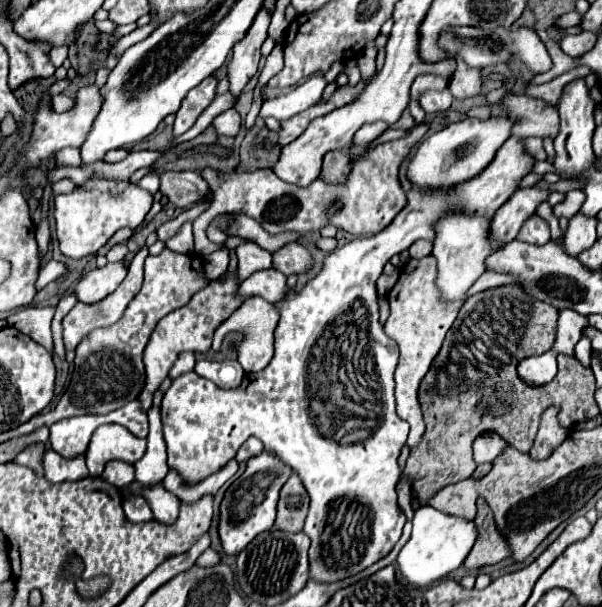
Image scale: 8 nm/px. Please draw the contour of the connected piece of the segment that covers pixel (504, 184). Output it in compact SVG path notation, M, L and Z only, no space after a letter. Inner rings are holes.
M509 138L497 152L495 160L479 174L475 176L473 180L467 180L459 186L453 186L451 190L447 190L445 194L435 194L435 192L421 192L421 190L409 190L407 192L407 206L395 216L395 220L385 228L381 230L379 234L371 236L371 238L357 238L349 244L345 244L343 248L337 248L335 252L331 252L327 258L325 258L325 264L323 264L323 270L311 280L307 282L307 286L295 294L293 290L289 290L287 298L283 302L277 302L277 310L281 314L279 318L279 324L277 324L277 330L275 330L275 358L271 360L271 364L257 372L257 374L245 374L241 386L237 388L219 388L215 386L211 380L207 378L201 378L197 376L195 372L185 372L185 374L179 374L171 388L165 392L163 396L163 408L161 408L161 414L163 414L163 430L165 430L165 442L167 447L167 464L173 470L177 470L177 474L183 478L183 482L187 486L193 486L193 484L199 484L201 480L209 478L211 474L215 474L215 470L221 470L221 466L225 466L225 462L233 460L237 450L241 448L241 444L249 438L249 436L255 436L260 438L264 444L265 450L271 450L275 452L285 464L289 464L301 478L305 490L309 492L311 496L311 506L309 506L309 514L307 514L307 520L305 520L305 526L303 526L303 532L311 538L311 548L309 548L309 564L311 564L311 578L317 580L317 582L337 582L337 580L343 580L347 576L353 576L353 574L359 574L361 570L365 570L369 564L375 564L377 560L381 560L383 556L387 556L391 552L391 548L397 544L397 540L401 538L401 532L403 532L403 526L405 526L405 514L403 510L399 508L397 504L397 492L395 492L395 486L401 478L401 468L397 464L397 458L401 454L401 448L403 444L407 442L407 434L409 434L409 424L405 420L401 420L395 412L395 396L393 396L393 390L395 390L395 382L393 382L393 372L397 368L397 362L399 362L399 350L397 350L397 344L383 332L383 326L379 324L379 304L377 304L377 290L375 290L375 282L377 278L381 276L383 272L383 266L395 256L395 254L401 254L403 250L407 250L415 240L419 238L425 238L425 240L433 240L433 224L447 212L463 212L463 214L477 214L477 216L485 216L485 218L491 218L511 196L513 192L519 188L521 180L533 172L533 166L535 166L535 158L525 150L523 146L523 140L521 138ZM335 390L339 390L337 394L341 394L345 400L351 400L355 404L361 404L369 414L371 414L371 428L363 428L363 430L347 430L347 436L335 436L335 428L323 428L323 420L321 420L321 410L323 410L323 402L327 402L327 396L333 396Z

